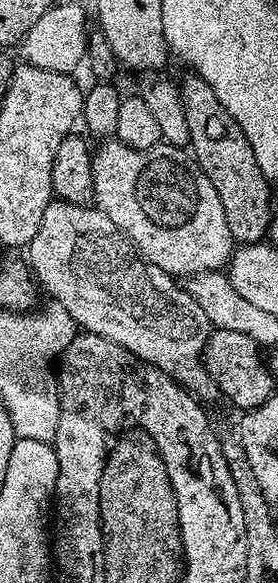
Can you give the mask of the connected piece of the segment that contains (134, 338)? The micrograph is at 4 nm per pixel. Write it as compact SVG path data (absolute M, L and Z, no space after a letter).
M62 200L51 201L45 208L37 234L25 247L25 258L36 283L44 291L48 290L50 297L59 302L69 316L73 316L76 327L121 344L121 348L165 372L204 403L220 397L219 387L211 379L203 360L213 327L205 312L201 312L201 304L197 304L197 300L193 300L191 293L180 283L178 286L172 275L140 257L103 210L86 205L75 206Z

